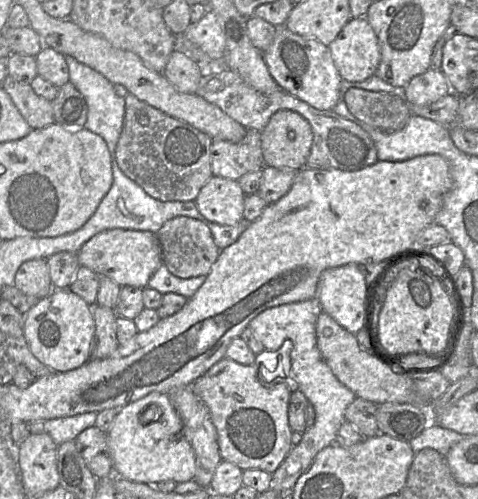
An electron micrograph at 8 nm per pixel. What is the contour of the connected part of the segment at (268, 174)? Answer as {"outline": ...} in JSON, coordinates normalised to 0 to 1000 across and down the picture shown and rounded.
{"outline":[[[552,335],[538,391],[559,409],[588,399],[609,377],[621,345],[605,339]]]}

